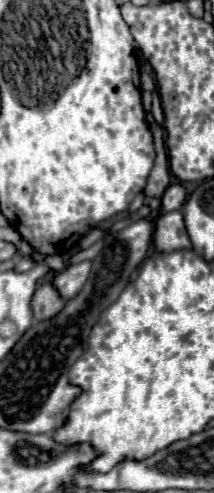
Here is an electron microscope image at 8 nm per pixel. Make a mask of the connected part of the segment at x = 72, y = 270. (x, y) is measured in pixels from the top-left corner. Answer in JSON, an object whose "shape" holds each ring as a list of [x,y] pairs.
{"shape":[[[81,261],[75,267],[71,265],[65,271],[61,271],[53,279],[53,285],[57,287],[63,299],[73,299],[79,295],[79,289],[83,289],[89,273],[91,273],[91,261]]]}

